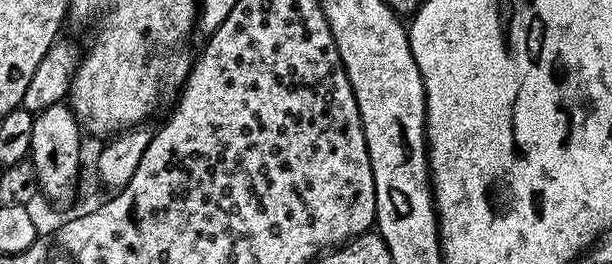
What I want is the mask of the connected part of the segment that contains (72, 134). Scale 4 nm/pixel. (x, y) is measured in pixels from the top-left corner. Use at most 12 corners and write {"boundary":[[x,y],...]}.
{"boundary":[[66,103],[36,112],[29,161],[51,200],[75,192],[83,144]]}

